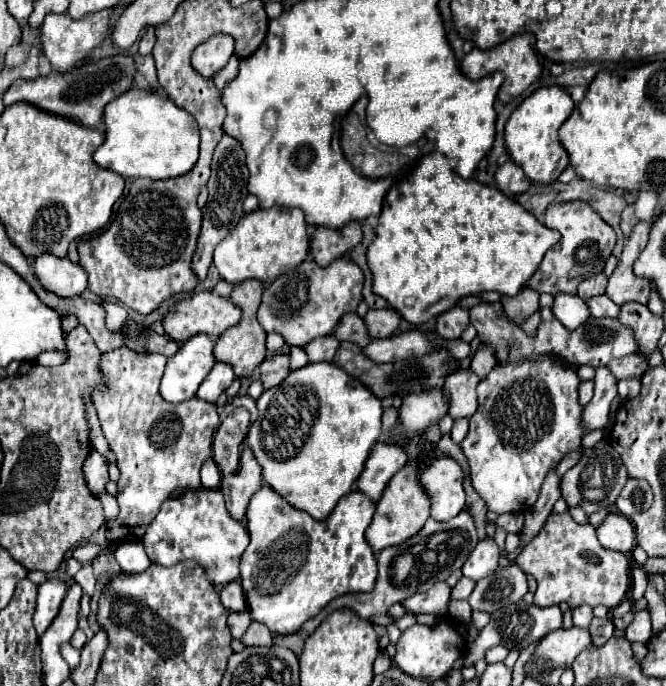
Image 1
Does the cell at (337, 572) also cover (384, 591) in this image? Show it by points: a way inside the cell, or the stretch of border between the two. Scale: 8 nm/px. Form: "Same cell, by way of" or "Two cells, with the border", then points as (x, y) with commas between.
Two cells, with the border (299, 631), (306, 621), (316, 618), (318, 613), (336, 597), (346, 593), (356, 594), (373, 591), (377, 579), (377, 554)

